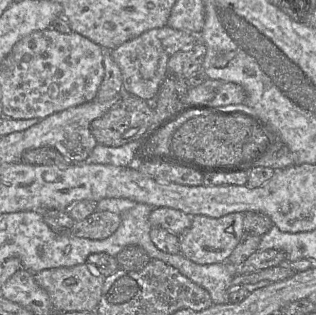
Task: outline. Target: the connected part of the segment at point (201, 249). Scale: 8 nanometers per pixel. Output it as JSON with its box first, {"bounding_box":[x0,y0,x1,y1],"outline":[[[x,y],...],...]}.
{"bounding_box":[180,213,245,264],"outline":[[[230,213],[220,218],[194,216],[191,226],[180,236],[180,253],[197,264],[226,262],[245,234],[244,213]]]}

